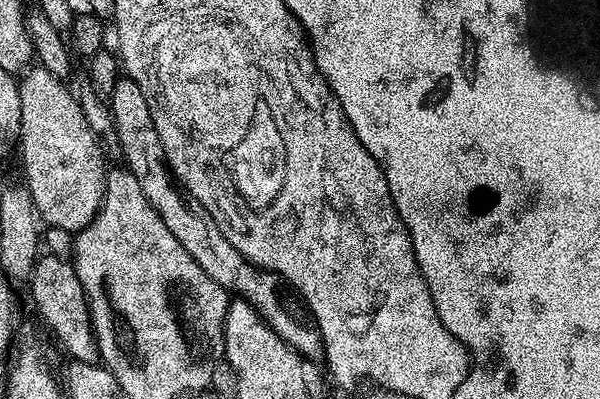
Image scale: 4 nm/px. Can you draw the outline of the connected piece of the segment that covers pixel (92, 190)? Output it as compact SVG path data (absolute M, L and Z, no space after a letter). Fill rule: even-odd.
M31 66L22 73L18 81L21 100L21 128L17 148L23 151L23 176L25 187L39 212L40 221L44 225L60 227L71 233L78 234L99 213L105 190L105 178L108 165L103 164L105 153L103 145L89 130L89 122L85 122L85 114L79 105L78 95L67 89L64 81L58 80L49 70Z

